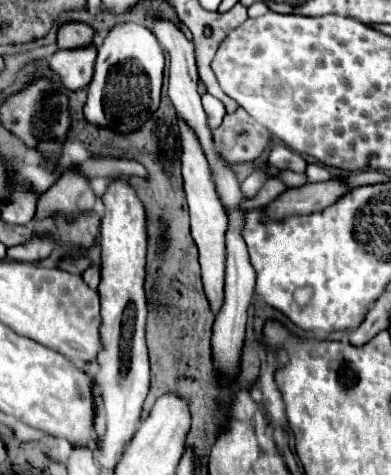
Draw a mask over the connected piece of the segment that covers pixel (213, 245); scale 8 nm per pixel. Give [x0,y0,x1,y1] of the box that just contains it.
[179,118,227,312]

